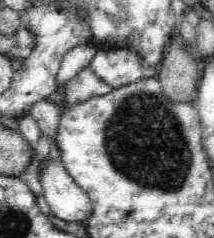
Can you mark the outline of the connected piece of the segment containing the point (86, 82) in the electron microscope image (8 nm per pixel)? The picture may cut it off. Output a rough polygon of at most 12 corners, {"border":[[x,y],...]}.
{"border":[[90,69],[64,83],[65,103],[73,106],[102,97],[114,87]]}

